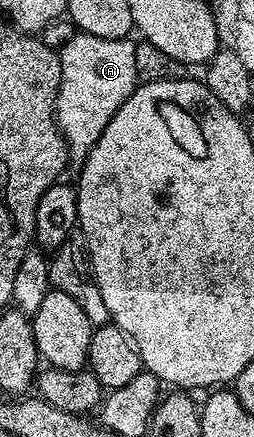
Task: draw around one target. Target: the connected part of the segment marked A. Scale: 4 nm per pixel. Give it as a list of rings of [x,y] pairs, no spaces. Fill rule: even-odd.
[[[82,32],[74,35],[57,53],[61,60],[61,84],[55,101],[55,121],[67,141],[72,159],[82,160],[97,144],[105,126],[135,91],[138,68],[135,67],[136,43],[127,38],[95,38]]]

